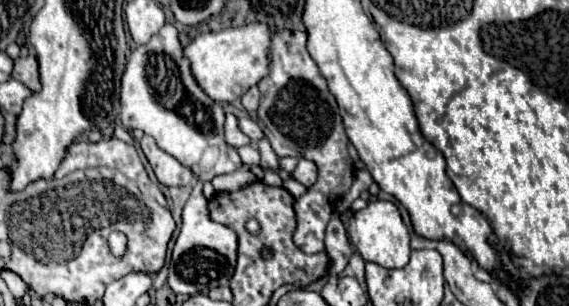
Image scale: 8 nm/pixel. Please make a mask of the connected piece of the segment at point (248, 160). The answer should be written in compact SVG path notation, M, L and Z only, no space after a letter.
M255 145L241 147L241 159L245 165L259 165L259 151Z

